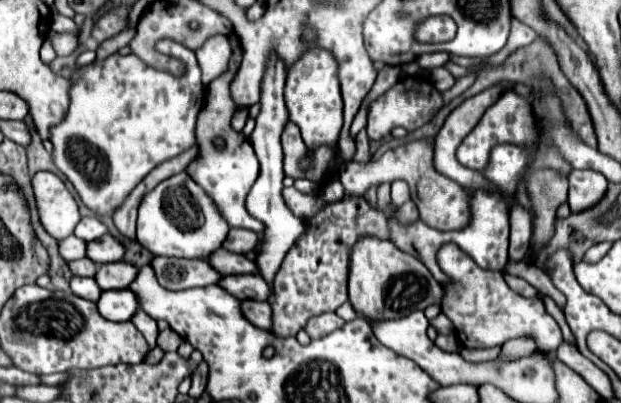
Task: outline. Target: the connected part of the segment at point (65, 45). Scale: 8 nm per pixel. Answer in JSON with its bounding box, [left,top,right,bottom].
[47,33,77,57]

